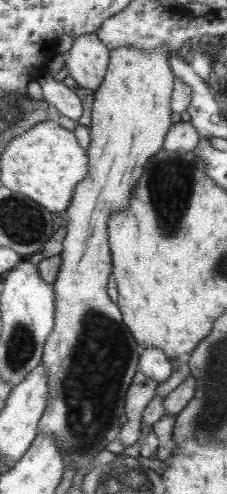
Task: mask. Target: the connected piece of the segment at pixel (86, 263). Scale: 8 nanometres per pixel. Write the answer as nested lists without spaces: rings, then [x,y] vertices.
[[[124,45],[124,47],[118,47],[110,50],[110,61],[108,65],[108,71],[106,77],[93,94],[92,108],[91,108],[91,120],[88,125],[91,130],[92,139],[89,145],[86,147],[86,153],[89,159],[89,172],[87,176],[82,179],[80,184],[73,190],[73,197],[69,208],[66,211],[66,234],[61,242],[61,253],[59,257],[61,259],[61,267],[58,270],[57,279],[54,280],[53,289],[56,297],[55,316],[53,317],[53,330],[49,333],[48,339],[45,340],[44,351],[42,352],[41,364],[46,367],[46,374],[49,379],[49,397],[47,401],[47,407],[44,415],[41,417],[40,423],[38,423],[37,435],[40,433],[46,433],[48,437],[56,437],[58,439],[58,449],[61,450],[61,457],[64,458],[65,467],[72,467],[72,469],[80,469],[91,465],[94,458],[106,449],[106,445],[111,441],[116,440],[118,435],[118,429],[120,429],[120,421],[118,417],[123,414],[124,399],[132,381],[133,375],[137,371],[138,360],[142,353],[143,347],[139,346],[136,339],[129,332],[126,327],[120,313],[120,309],[117,304],[114,304],[108,293],[106,293],[106,283],[108,275],[112,273],[112,251],[109,250],[108,241],[108,222],[109,218],[115,212],[122,212],[129,207],[130,196],[133,193],[134,187],[137,185],[138,178],[142,176],[144,172],[145,164],[148,163],[155,153],[162,150],[162,141],[165,141],[165,136],[168,135],[170,128],[170,108],[168,105],[172,105],[170,101],[170,93],[173,93],[172,89],[172,72],[173,69],[169,65],[169,50],[166,45],[162,47],[154,47],[150,53],[146,53],[145,50],[136,49],[136,47],[130,47],[130,45]]]

